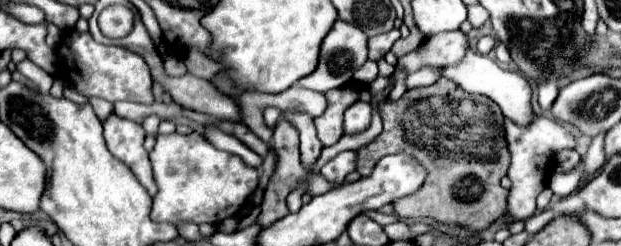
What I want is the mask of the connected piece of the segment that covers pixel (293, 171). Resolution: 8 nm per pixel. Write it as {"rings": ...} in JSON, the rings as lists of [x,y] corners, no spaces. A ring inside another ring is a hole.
{"rings":[[[288,120],[278,122],[276,128],[274,128],[274,138],[272,138],[272,148],[274,148],[276,154],[278,154],[278,166],[276,166],[274,176],[270,178],[268,188],[264,190],[264,200],[262,200],[262,206],[260,206],[262,212],[260,212],[258,218],[256,218],[256,222],[260,224],[260,228],[268,228],[268,226],[272,226],[276,220],[280,220],[280,218],[284,218],[284,216],[288,214],[286,196],[288,196],[292,190],[304,186],[304,190],[306,190],[310,196],[316,196],[316,194],[324,194],[324,192],[328,192],[330,188],[334,188],[320,173],[313,174],[306,172],[306,170],[302,168],[298,146],[300,146],[298,130],[296,130]]]}

